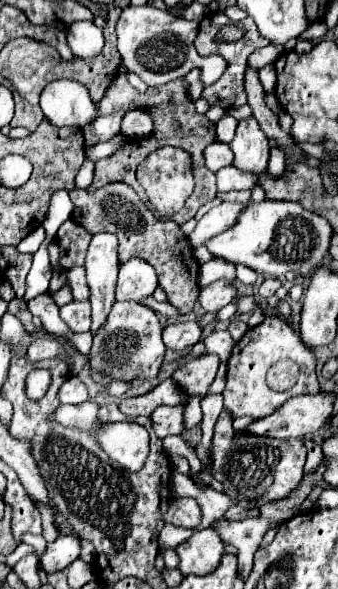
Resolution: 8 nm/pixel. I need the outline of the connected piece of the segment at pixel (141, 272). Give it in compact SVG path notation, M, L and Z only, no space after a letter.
M128 259L120 265L116 299L118 301L140 301L154 293L158 279L154 269L142 259Z

